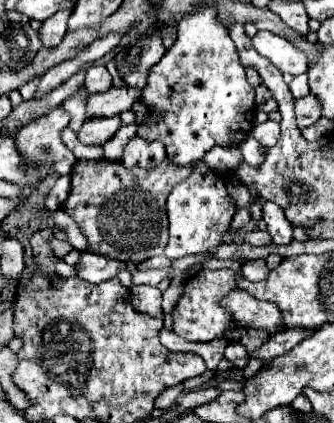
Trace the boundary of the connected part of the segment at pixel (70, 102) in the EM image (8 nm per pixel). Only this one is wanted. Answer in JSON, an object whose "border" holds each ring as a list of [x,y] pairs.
{"border":[[[79,88],[73,96],[69,96],[63,102],[63,108],[71,114],[69,128],[73,128],[73,132],[79,132],[81,124],[85,122],[85,102],[87,102],[87,96],[89,96],[89,92],[85,88]]]}

